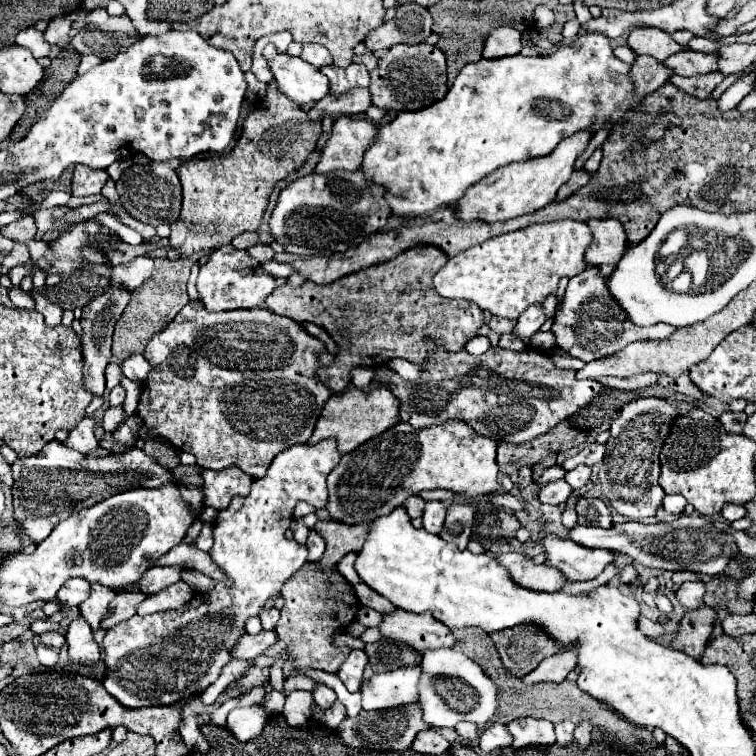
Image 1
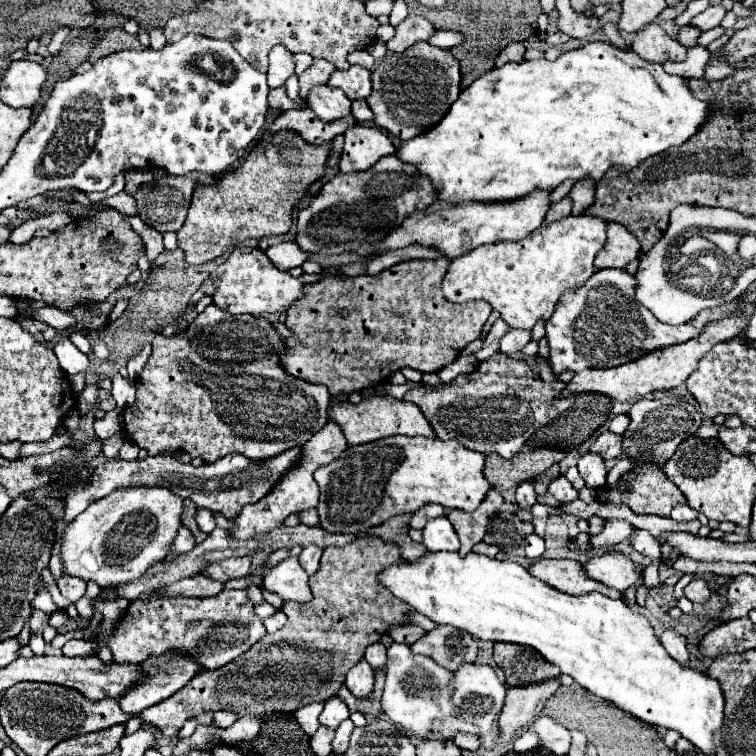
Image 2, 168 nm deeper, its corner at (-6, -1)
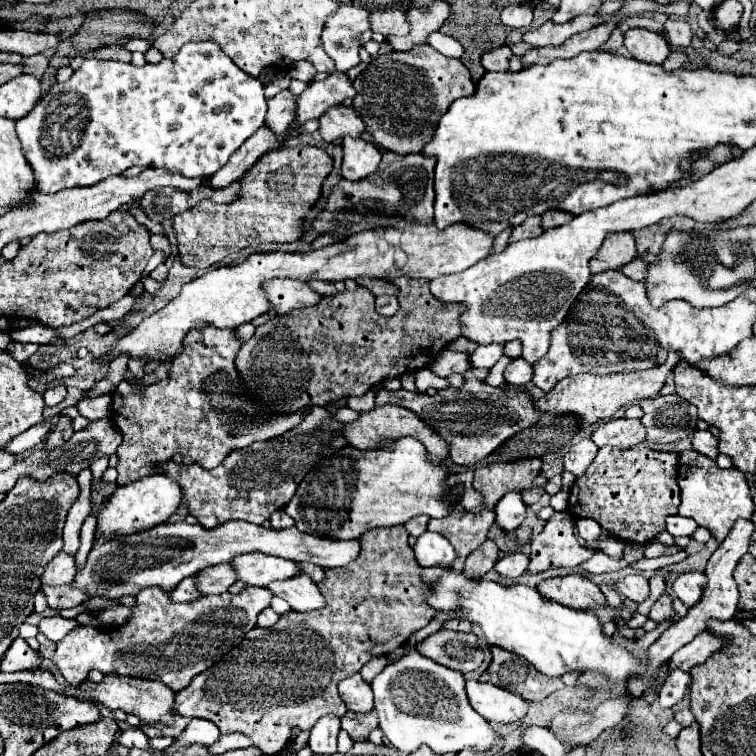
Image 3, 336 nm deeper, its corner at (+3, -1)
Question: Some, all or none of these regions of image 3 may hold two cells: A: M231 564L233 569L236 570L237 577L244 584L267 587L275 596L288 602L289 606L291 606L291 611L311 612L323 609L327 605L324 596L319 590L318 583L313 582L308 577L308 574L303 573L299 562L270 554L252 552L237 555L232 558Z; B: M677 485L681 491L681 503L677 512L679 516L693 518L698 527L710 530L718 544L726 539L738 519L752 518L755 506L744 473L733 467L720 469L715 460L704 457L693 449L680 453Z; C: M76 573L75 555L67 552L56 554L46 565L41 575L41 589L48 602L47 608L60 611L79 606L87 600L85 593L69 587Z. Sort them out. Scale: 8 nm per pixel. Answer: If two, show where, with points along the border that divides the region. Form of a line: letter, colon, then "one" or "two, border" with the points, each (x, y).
A: two, border (302, 573), (286, 579), (272, 581), (266, 586)
B: one
C: two, border (41, 584), (55, 585), (68, 585)

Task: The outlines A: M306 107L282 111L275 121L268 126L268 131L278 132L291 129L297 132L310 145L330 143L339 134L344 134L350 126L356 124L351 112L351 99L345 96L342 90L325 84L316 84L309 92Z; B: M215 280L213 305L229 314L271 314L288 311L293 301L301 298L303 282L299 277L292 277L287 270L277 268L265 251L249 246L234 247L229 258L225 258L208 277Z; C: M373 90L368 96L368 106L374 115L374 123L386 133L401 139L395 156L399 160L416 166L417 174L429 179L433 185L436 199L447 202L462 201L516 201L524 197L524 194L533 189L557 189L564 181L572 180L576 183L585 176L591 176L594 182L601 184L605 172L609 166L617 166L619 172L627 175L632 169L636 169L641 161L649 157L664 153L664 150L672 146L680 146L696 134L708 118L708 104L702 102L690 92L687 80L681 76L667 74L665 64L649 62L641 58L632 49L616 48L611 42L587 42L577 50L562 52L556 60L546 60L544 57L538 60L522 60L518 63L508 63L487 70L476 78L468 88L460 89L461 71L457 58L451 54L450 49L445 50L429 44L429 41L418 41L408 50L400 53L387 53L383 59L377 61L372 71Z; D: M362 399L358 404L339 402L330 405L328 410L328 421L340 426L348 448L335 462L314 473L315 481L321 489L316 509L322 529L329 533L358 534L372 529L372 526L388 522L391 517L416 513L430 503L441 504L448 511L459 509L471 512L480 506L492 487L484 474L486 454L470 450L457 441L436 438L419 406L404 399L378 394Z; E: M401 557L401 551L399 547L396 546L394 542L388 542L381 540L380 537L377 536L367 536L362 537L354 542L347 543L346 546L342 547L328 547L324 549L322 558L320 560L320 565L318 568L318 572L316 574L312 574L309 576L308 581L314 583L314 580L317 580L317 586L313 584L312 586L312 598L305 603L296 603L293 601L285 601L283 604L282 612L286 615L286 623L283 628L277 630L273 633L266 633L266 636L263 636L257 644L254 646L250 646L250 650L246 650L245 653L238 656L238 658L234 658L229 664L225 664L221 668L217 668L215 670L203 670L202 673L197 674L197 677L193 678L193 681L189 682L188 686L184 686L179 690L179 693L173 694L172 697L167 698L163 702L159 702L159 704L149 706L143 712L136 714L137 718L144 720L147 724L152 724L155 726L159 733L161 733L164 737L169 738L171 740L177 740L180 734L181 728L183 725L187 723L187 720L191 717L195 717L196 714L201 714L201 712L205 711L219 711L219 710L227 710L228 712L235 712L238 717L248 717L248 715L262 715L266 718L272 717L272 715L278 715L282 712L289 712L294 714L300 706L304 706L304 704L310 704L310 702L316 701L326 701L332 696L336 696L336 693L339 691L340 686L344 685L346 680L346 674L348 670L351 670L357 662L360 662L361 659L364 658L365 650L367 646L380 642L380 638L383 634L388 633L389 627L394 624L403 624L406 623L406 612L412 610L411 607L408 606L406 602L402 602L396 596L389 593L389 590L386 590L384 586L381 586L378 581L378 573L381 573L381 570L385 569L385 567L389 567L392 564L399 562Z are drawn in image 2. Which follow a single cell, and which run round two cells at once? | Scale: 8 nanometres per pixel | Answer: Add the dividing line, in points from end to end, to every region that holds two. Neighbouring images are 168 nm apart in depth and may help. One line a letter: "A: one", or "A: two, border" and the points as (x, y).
A: two, border (306, 107), (324, 121), (332, 121), (350, 113)
B: one
C: two, border (462, 89), (444, 116), (436, 124), (428, 127), (416, 136), (401, 139)
D: two, border (434, 437), (395, 434), (348, 447)
E: one

